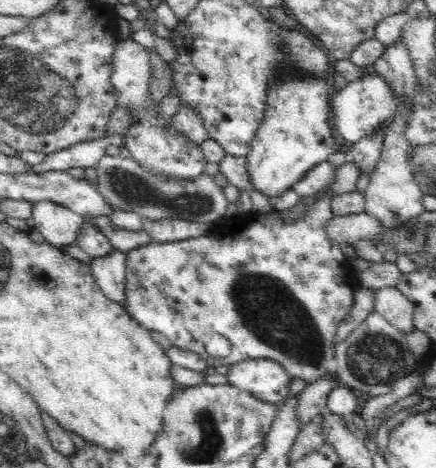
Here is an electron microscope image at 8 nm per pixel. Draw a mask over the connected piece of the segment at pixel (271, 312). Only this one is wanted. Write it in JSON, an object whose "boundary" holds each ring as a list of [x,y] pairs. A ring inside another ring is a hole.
{"boundary":[[[348,161],[344,165],[335,169],[335,174],[332,183],[328,185],[323,191],[318,191],[310,197],[299,197],[298,202],[304,204],[302,215],[298,219],[287,219],[283,217],[281,211],[272,209],[267,212],[251,211],[241,214],[236,218],[236,225],[232,229],[212,228],[207,235],[198,236],[190,239],[183,239],[180,241],[173,241],[168,243],[150,242],[147,246],[140,246],[135,250],[127,252],[126,260],[126,281],[125,281],[125,302],[124,309],[136,320],[142,327],[149,330],[159,331],[162,335],[171,339],[173,345],[181,347],[182,349],[196,352],[205,362],[207,367],[212,371],[218,365],[232,365],[240,363],[248,359],[271,359],[281,363],[288,375],[294,377],[302,377],[307,384],[314,383],[316,379],[320,379],[322,375],[328,374],[326,368],[329,359],[335,355],[332,352],[332,339],[337,331],[337,327],[343,322],[347,313],[353,306],[354,293],[361,283],[357,278],[356,270],[352,266],[352,260],[348,259],[342,254],[340,244],[328,237],[325,230],[325,225],[329,219],[332,219],[334,213],[331,208],[331,201],[337,196],[356,190],[356,181],[360,177],[360,170],[358,167]],[[220,333],[224,335],[231,343],[231,352],[227,357],[214,358],[210,356],[204,345],[206,345],[206,334]]]}

